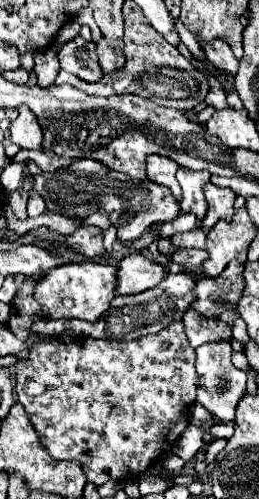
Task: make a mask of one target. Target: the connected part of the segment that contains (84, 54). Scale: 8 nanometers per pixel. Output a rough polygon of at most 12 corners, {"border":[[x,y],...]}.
{"border":[[80,35],[58,51],[60,69],[100,81],[94,43]]}

